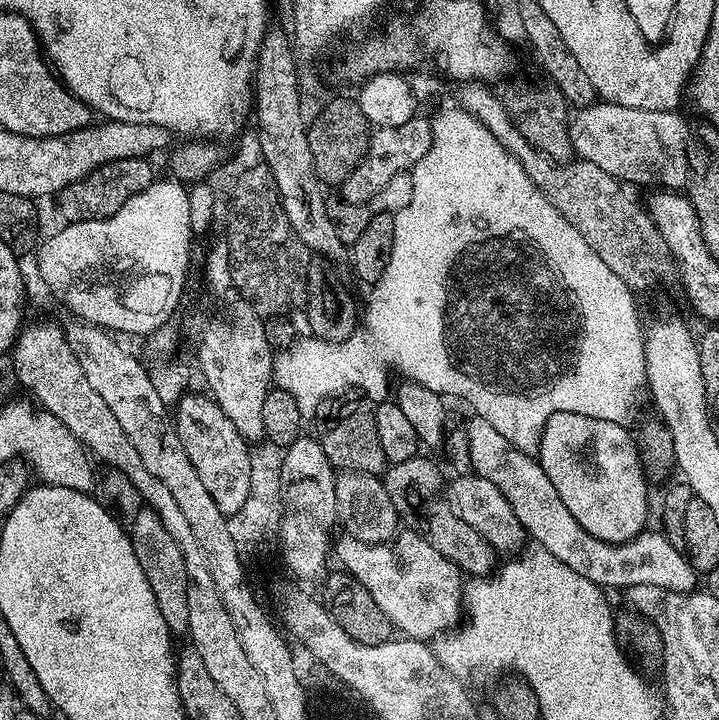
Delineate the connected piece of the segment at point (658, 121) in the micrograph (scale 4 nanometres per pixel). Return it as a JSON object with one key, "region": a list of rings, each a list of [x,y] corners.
{"region":[[[603,102],[577,107],[568,117],[573,153],[628,186],[656,184],[652,186],[660,190],[683,189],[693,175],[688,143],[693,143],[694,132],[680,115],[679,111],[638,110]]]}

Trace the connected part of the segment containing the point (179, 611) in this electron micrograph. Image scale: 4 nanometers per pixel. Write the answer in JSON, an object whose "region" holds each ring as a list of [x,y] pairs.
{"region":[[[141,507],[139,514],[130,522],[130,535],[134,554],[142,571],[146,574],[146,582],[150,582],[150,590],[154,590],[154,602],[158,602],[158,610],[162,610],[162,618],[166,618],[168,631],[173,634],[184,634],[188,630],[188,614],[186,598],[188,597],[188,576],[184,566],[184,555],[174,542],[170,530],[162,526],[158,514],[153,508]]]}

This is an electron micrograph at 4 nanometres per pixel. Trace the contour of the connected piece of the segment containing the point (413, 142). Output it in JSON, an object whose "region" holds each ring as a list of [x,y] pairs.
{"region":[[[411,116],[409,120],[402,122],[402,126],[376,128],[369,135],[368,149],[362,162],[358,162],[358,166],[350,170],[350,178],[345,179],[343,193],[346,202],[368,204],[374,194],[378,194],[378,190],[382,190],[382,186],[386,186],[386,182],[394,178],[394,174],[411,172],[412,167],[423,158],[426,150],[430,150],[432,145],[432,121],[428,118],[423,120],[422,116]]]}

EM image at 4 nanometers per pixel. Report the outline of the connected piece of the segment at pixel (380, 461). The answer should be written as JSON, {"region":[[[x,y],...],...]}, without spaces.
{"region":[[[355,390],[336,392],[320,403],[314,417],[314,436],[320,441],[333,469],[380,476],[389,467],[386,454],[382,454],[382,445],[378,443],[378,429],[374,427],[375,413],[373,401]]]}

